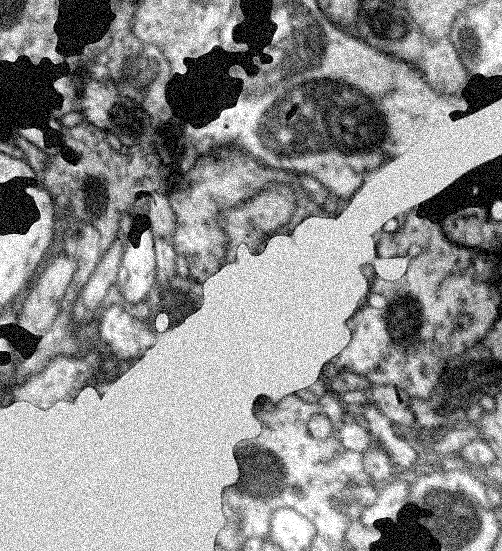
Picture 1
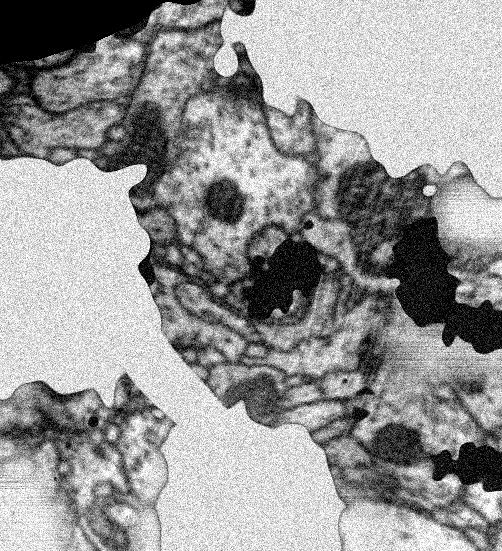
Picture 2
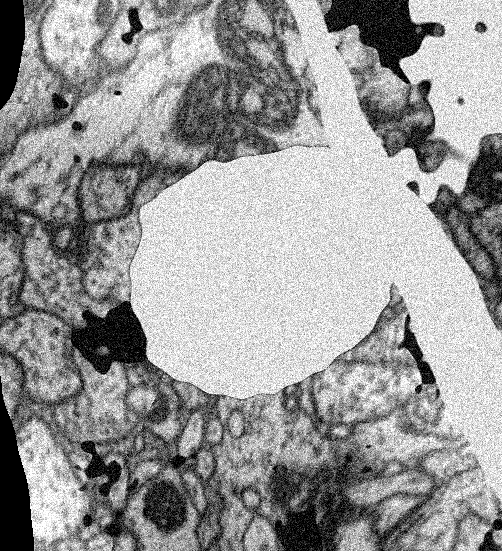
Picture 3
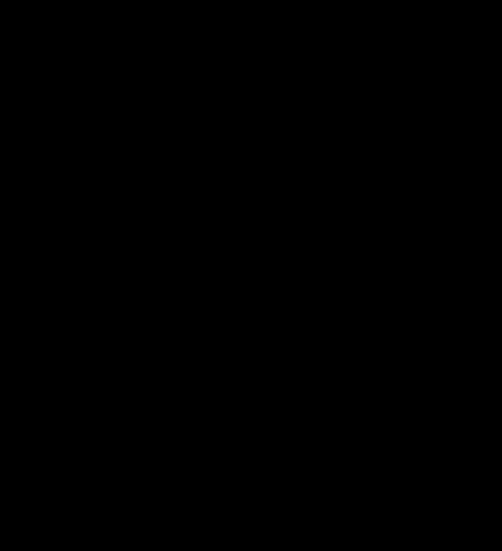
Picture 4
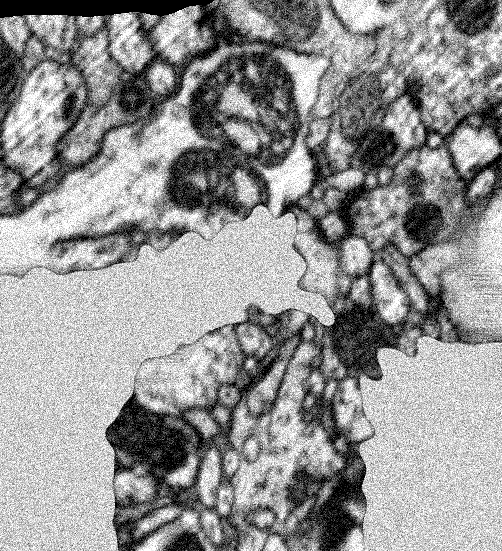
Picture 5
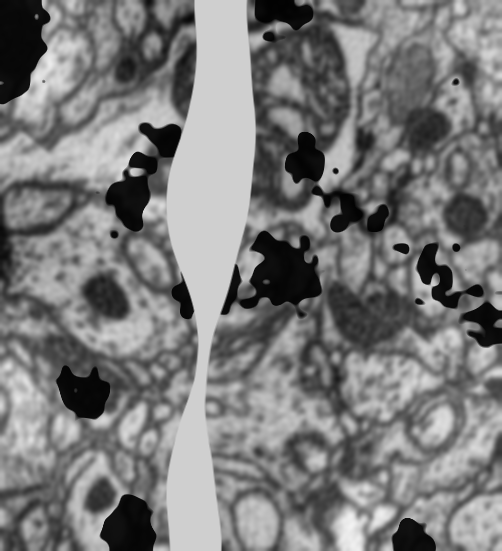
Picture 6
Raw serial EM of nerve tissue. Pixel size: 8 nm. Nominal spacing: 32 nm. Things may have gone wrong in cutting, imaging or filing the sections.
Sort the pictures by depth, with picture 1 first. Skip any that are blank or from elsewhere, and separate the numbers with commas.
1, 2, 3, 5, 6

